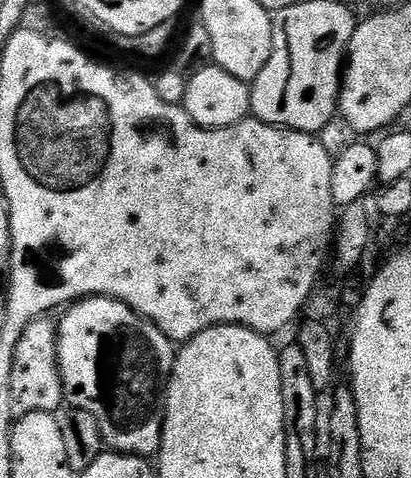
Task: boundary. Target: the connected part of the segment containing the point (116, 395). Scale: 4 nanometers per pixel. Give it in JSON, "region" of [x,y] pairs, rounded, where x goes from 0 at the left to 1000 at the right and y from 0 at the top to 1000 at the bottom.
{"region":[[[195,626],[153,655],[139,690],[156,837],[180,858],[236,872],[253,929],[268,941],[294,952],[384,954],[406,799],[431,741],[416,711],[282,626]]]}

